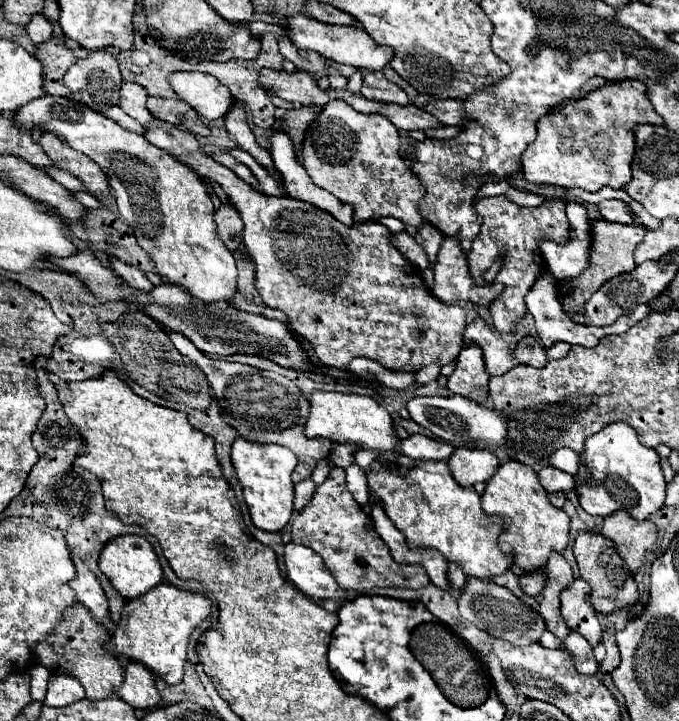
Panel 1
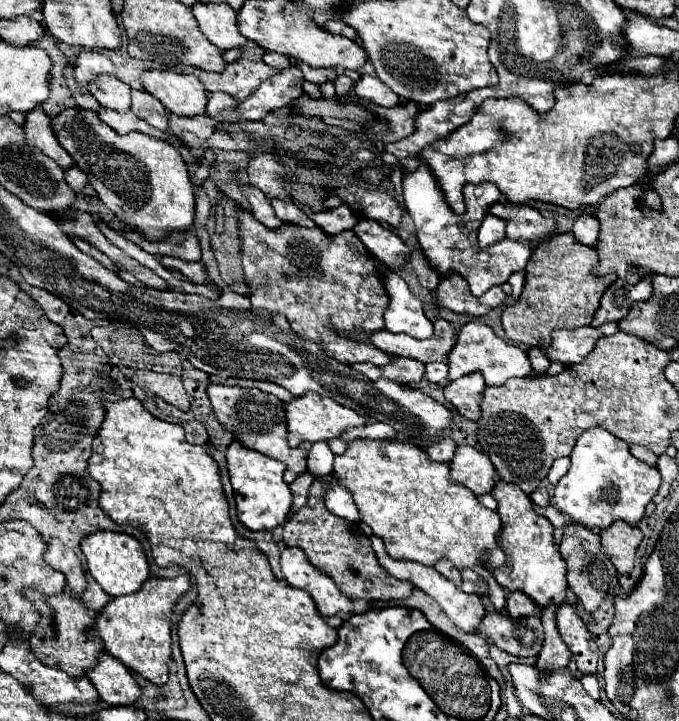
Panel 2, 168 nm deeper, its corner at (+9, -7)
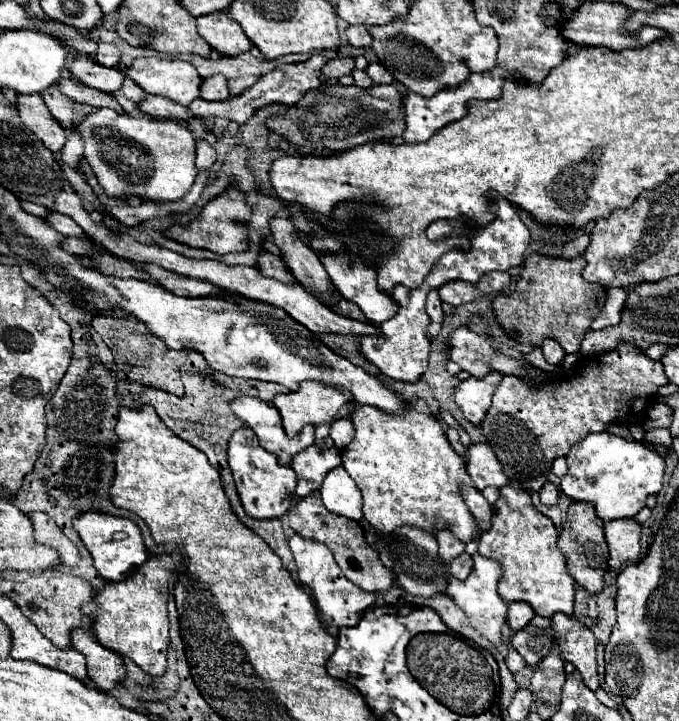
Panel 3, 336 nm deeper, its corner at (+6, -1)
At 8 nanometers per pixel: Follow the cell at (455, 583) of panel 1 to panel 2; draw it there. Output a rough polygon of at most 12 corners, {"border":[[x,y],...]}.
{"border":[[438,560],[434,566],[456,586],[462,584],[458,568],[450,560]]}

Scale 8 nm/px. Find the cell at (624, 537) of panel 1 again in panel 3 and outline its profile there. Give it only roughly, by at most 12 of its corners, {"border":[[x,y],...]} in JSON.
{"border":[[621,518],[605,524],[609,566],[639,560],[641,524]]}

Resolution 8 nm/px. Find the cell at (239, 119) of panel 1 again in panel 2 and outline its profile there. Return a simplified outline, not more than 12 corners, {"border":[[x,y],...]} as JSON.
{"border":[[208,92],[206,114],[232,108],[236,100],[226,92]]}

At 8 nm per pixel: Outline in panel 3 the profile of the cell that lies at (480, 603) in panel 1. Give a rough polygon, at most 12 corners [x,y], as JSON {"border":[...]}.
{"border":[[539,614],[511,636],[511,646],[535,668],[553,644],[549,618]]}

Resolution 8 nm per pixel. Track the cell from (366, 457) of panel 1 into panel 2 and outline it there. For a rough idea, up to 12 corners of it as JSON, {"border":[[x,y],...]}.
{"border":[[446,436],[426,452],[432,460],[452,462],[454,440]]}

